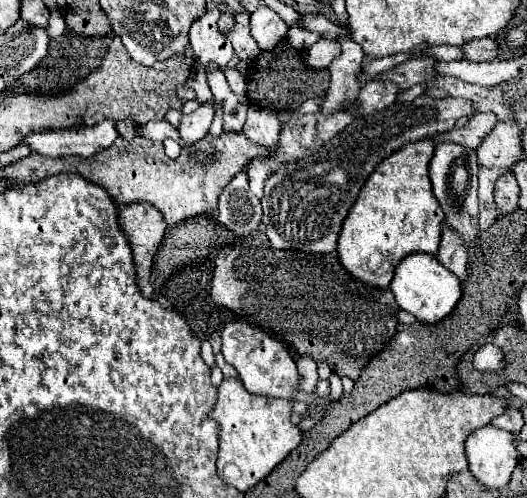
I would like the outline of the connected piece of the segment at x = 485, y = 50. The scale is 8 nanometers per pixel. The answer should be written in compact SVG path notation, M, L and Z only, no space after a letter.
M476 39L474 43L466 43L466 47L462 47L466 59L470 61L494 61L498 57L498 43L496 39Z

